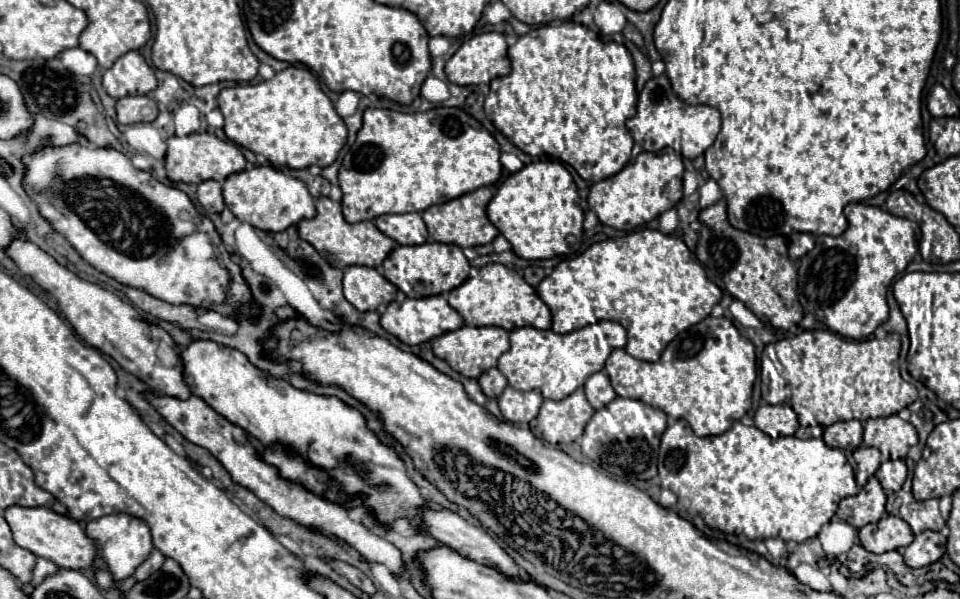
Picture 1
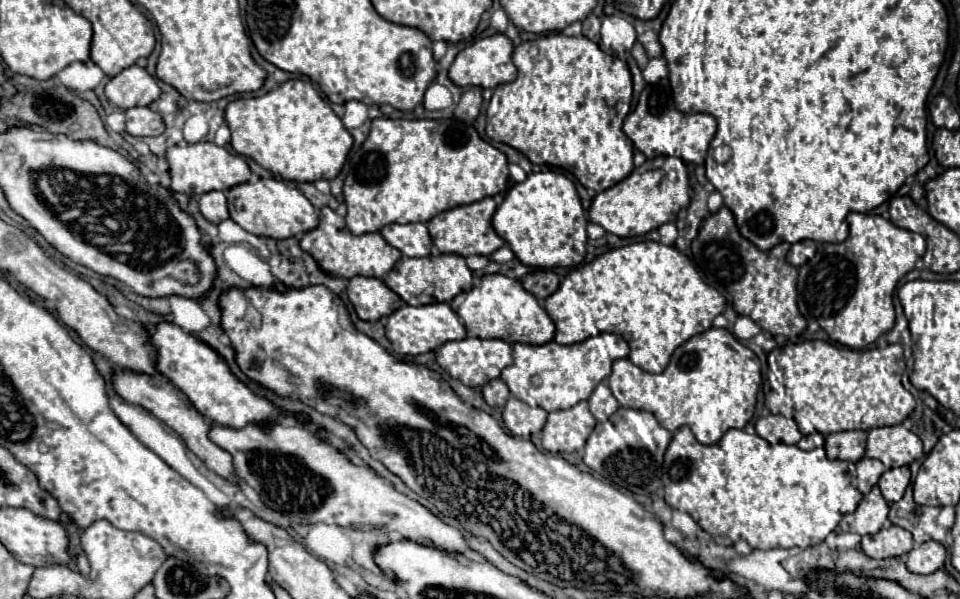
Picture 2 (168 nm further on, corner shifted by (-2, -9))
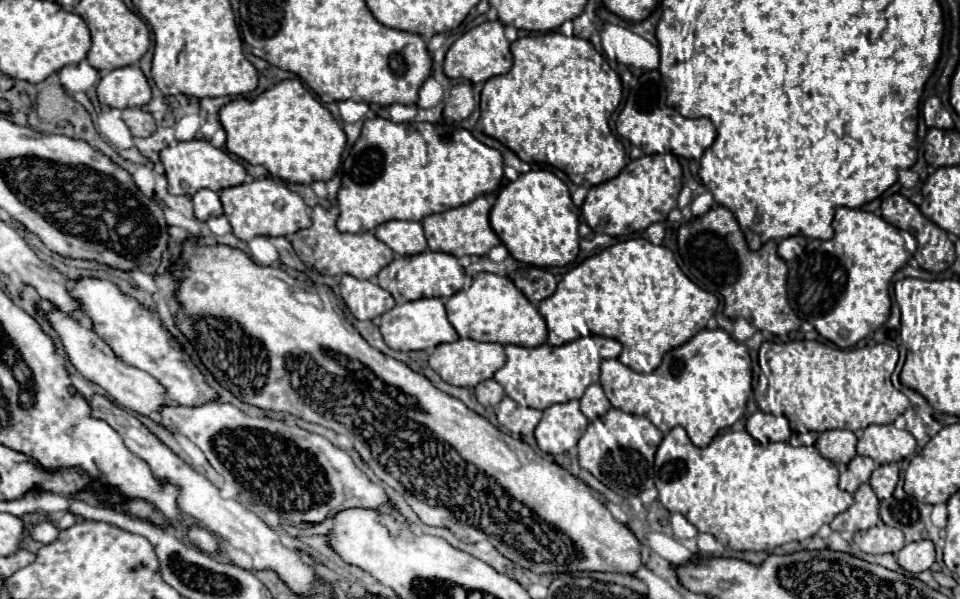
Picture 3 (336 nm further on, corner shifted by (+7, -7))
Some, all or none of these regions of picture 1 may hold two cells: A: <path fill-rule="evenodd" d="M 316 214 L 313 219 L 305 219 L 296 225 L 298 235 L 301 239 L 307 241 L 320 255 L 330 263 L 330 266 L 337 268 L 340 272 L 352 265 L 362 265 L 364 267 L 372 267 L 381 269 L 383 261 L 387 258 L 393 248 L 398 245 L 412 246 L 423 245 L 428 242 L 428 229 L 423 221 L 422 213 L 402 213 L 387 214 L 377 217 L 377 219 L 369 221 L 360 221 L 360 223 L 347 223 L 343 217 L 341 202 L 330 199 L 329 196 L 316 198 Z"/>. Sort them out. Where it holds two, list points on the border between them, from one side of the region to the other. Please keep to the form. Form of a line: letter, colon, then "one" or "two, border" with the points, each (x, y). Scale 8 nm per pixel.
A: two, border (374, 220), (374, 224), (398, 244)

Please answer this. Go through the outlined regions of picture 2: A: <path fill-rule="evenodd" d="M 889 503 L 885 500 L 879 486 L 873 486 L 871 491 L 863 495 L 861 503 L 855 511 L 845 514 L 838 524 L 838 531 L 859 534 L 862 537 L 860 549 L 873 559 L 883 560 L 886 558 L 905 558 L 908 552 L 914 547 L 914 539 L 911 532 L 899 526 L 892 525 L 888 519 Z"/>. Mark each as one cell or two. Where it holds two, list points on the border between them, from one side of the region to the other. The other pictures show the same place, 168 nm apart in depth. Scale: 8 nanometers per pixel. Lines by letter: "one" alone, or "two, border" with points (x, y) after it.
A: two, border (890, 524), (882, 527), (877, 532), (866, 534), (862, 537)

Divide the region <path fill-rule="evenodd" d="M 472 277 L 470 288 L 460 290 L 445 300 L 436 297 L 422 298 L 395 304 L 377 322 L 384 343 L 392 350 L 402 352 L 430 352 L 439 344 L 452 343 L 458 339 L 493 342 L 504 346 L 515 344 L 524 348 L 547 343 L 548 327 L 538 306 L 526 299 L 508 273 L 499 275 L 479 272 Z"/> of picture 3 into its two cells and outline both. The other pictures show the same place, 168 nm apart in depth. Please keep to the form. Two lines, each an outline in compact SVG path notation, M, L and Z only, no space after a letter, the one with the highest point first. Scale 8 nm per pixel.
M479 272L472 277L470 288L460 290L444 300L448 321L454 326L459 339L493 342L504 346L515 344L524 348L547 343L548 327L538 311L538 306L526 299L508 273L499 275Z
M436 297L395 304L394 308L382 314L377 324L384 337L384 343L396 351L423 350L430 352L439 344L452 343L459 339L454 326L448 321L445 301Z

